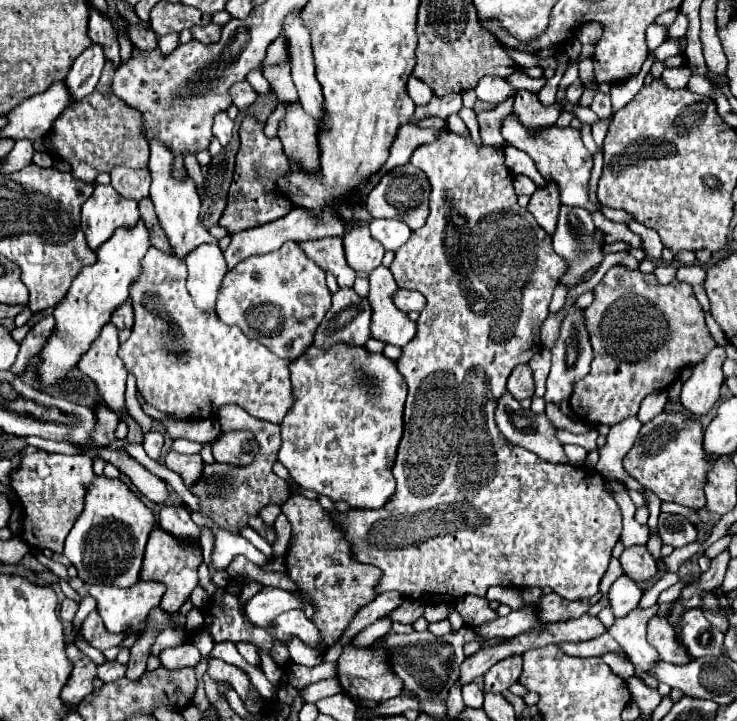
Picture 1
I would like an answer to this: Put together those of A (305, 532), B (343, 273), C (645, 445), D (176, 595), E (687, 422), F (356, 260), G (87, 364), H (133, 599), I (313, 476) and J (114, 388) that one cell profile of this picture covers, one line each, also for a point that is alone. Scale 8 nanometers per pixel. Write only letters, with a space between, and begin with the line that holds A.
A
B
C E
D
F
G J
H
I

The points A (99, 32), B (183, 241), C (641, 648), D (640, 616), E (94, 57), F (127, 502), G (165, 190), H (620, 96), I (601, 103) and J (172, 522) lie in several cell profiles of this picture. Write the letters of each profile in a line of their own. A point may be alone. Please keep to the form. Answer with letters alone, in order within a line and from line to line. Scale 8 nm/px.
A
B G
C D
E
F
H
I
J

